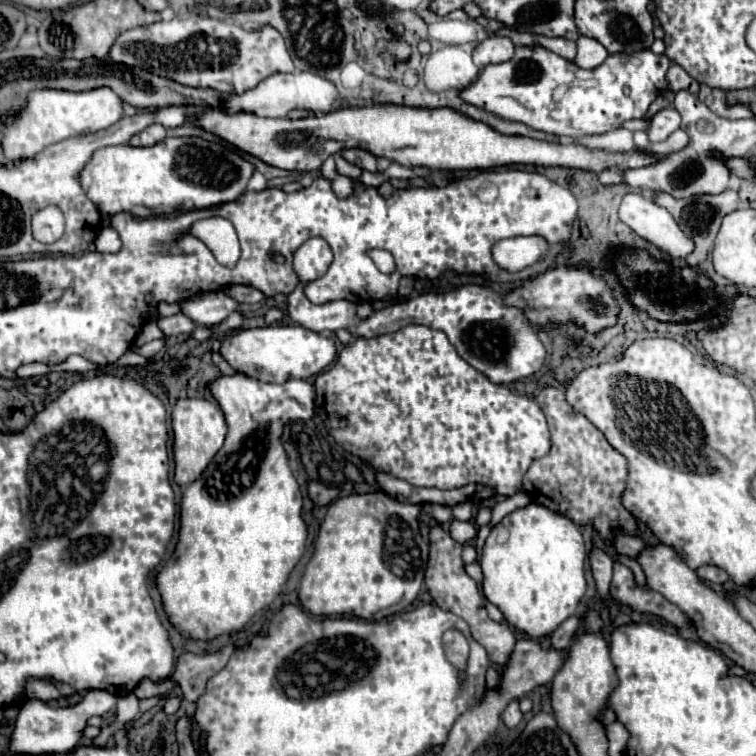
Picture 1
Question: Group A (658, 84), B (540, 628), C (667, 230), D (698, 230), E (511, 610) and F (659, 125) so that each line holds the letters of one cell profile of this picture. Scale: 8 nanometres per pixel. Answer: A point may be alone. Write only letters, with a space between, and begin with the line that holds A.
A
B E
C
D
F

